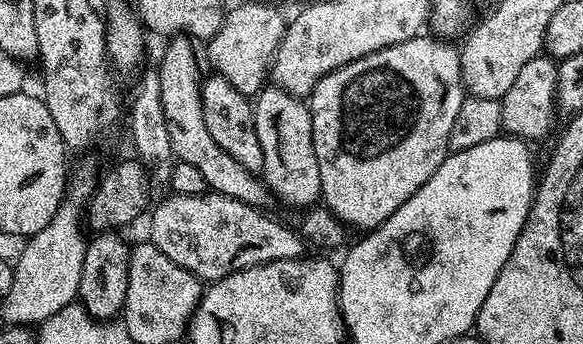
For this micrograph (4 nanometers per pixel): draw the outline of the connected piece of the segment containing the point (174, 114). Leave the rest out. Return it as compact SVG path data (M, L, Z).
M175 35L168 41L171 42L159 57L157 72L161 83L161 111L165 111L165 127L169 127L169 143L174 160L197 167L210 192L229 195L229 199L237 199L254 209L266 210L267 204L273 201L273 194L262 176L241 167L241 163L237 163L237 159L233 159L233 155L229 155L229 151L225 151L217 139L209 135L209 127L205 127L203 86L192 38Z

